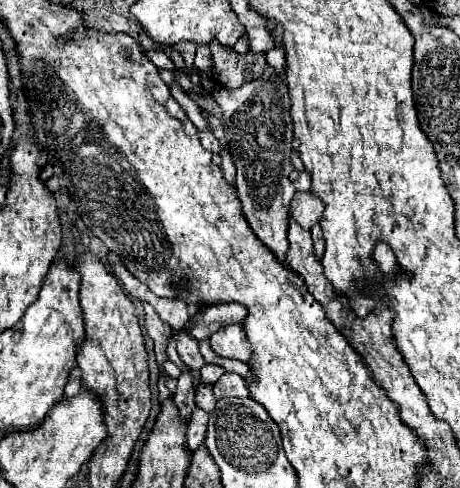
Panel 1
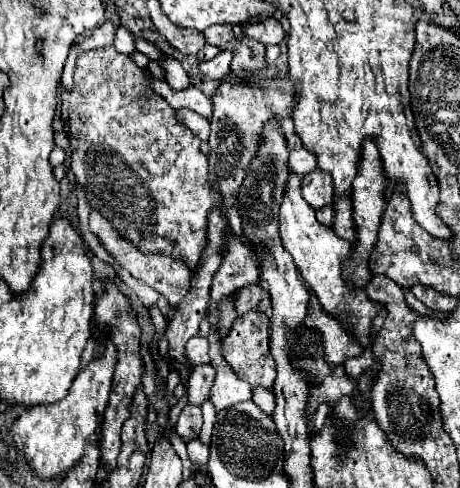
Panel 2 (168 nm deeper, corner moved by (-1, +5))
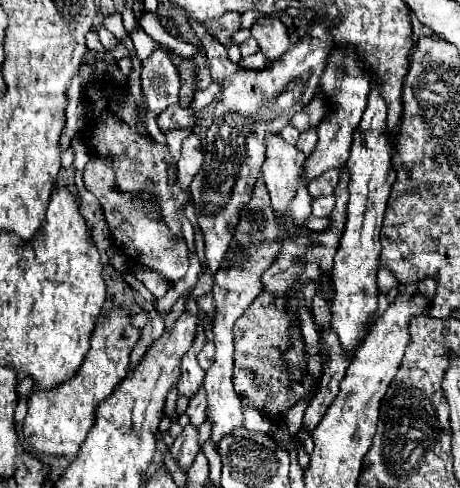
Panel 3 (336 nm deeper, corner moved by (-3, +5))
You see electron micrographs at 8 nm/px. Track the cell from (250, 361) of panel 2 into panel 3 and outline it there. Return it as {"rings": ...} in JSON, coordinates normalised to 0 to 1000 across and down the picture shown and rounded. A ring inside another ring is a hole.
{"rings":[[[593,611],[593,623],[559,623],[559,615],[546,623],[546,635],[533,635],[533,643],[511,660],[511,766],[507,787],[515,807],[528,824],[550,828],[559,840],[567,840],[580,857],[607,857],[620,848],[624,836],[633,836],[680,799],[685,779],[667,770],[663,783],[648,783],[628,795],[628,762],[615,742],[615,721],[624,717],[624,664],[628,648],[620,639],[620,611]]]}

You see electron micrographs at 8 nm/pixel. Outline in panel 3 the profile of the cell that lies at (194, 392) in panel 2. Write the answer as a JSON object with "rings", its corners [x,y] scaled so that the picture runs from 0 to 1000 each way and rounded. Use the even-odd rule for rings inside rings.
{"rings":[[[437,791],[437,799],[428,799],[428,807],[411,820],[411,836],[407,836],[407,848],[411,848],[411,861],[420,873],[437,873],[446,865],[446,795]]]}

